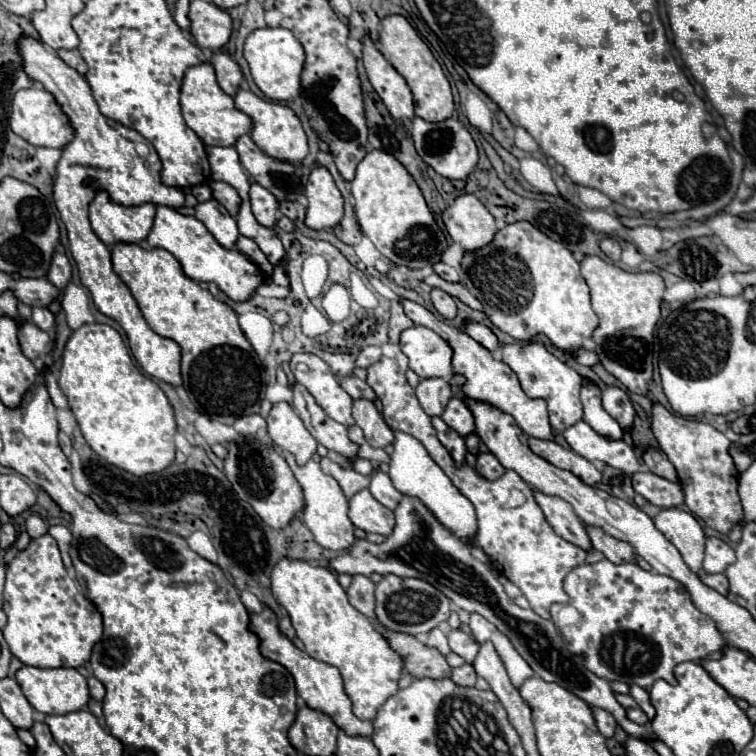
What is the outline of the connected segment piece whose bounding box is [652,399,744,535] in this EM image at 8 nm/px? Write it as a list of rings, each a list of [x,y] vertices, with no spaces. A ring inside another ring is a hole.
[[[652,399],[652,431],[658,439],[660,449],[668,455],[670,463],[678,471],[678,481],[686,495],[688,509],[700,517],[708,527],[728,535],[736,523],[744,519],[744,511],[738,497],[738,469],[728,453],[730,439],[708,423],[686,419],[670,413]]]

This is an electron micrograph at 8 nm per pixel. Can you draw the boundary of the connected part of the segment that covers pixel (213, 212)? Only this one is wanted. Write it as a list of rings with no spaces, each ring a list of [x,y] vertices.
[[[216,199],[198,203],[194,217],[206,225],[206,229],[216,237],[216,241],[222,247],[226,247],[226,249],[236,247],[236,239],[240,235],[236,219]]]

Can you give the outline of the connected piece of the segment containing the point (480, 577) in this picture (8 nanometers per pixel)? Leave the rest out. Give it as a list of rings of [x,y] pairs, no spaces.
[[[410,495],[402,497],[402,501],[396,507],[396,527],[392,535],[386,537],[384,543],[376,545],[366,539],[356,541],[346,555],[332,559],[330,567],[336,573],[350,573],[350,575],[360,573],[370,577],[372,573],[380,573],[380,575],[394,573],[400,577],[418,577],[428,581],[430,585],[438,587],[448,599],[452,599],[458,607],[470,613],[480,613],[492,625],[496,625],[498,631],[502,631],[510,639],[514,649],[522,655],[522,659],[532,667],[532,671],[540,679],[558,683],[564,689],[578,695],[580,699],[584,699],[588,705],[610,711],[618,721],[618,725],[628,735],[642,739],[646,743],[650,743],[650,739],[658,739],[654,731],[648,731],[628,719],[626,709],[616,701],[610,681],[590,673],[584,667],[582,657],[568,651],[568,647],[564,645],[564,639],[560,637],[552,621],[538,617],[532,609],[520,609],[510,597],[506,597],[504,587],[490,573],[488,565],[474,559],[470,553],[470,547],[464,545],[458,537],[454,537],[442,523],[438,523],[434,513],[420,499],[414,499]]]

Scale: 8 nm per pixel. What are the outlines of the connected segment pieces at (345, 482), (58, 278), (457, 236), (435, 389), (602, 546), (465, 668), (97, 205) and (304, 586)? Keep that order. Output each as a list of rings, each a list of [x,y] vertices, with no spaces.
[[[328,457],[322,459],[322,471],[330,473],[338,481],[342,491],[348,491],[348,493],[358,493],[370,485],[370,477],[356,473],[352,467],[342,467],[334,461],[330,461]]]
[[[56,253],[50,265],[50,273],[48,273],[48,281],[56,287],[66,287],[72,279],[72,265],[68,261],[68,257],[64,253]]]
[[[472,193],[458,195],[454,203],[444,209],[442,219],[450,237],[458,241],[464,251],[476,251],[488,245],[498,231],[492,213]]]
[[[422,379],[416,387],[416,397],[428,415],[442,415],[446,403],[452,399],[450,385],[444,379]]]
[[[584,525],[584,527],[590,537],[592,549],[602,551],[606,555],[606,559],[610,559],[612,563],[634,561],[634,547],[630,547],[630,543],[614,539],[612,535],[606,535],[600,527],[590,527],[590,525]]]
[[[462,665],[462,667],[458,667],[458,669],[452,669],[452,681],[454,683],[458,683],[458,685],[462,685],[462,687],[474,687],[474,683],[476,683],[476,671],[474,671],[474,667],[472,665]]]
[[[98,191],[90,203],[92,229],[108,247],[114,247],[116,243],[146,241],[154,215],[156,205],[144,203],[140,207],[124,207],[112,203],[106,191]]]
[[[282,557],[272,571],[272,595],[288,611],[306,653],[338,667],[344,679],[344,691],[352,701],[354,715],[358,719],[372,721],[380,705],[398,691],[402,659],[388,647],[374,623],[350,605],[336,573],[302,559]]]

